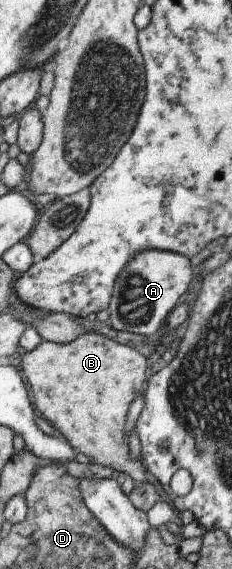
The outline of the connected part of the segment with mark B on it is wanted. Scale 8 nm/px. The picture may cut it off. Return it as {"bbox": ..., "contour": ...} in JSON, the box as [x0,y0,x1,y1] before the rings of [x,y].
{"bbox":[22,332,152,483],"contour":[[[92,332],[84,333],[67,344],[44,341],[22,356],[22,373],[30,385],[34,407],[50,421],[57,434],[64,437],[76,451],[84,453],[92,463],[114,469],[118,478],[128,475],[135,483],[145,482],[144,466],[139,458],[132,456],[128,448],[126,417],[132,401],[145,389],[152,363],[134,348]]]}

